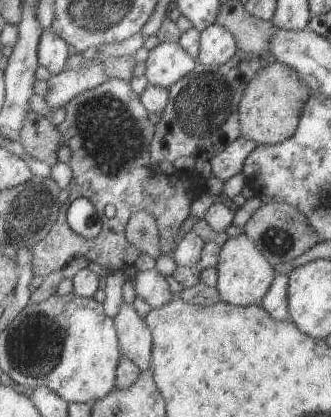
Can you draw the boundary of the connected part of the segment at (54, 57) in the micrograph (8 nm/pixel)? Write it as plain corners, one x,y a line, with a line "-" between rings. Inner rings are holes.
47,28
39,43
39,60
51,75
65,71
69,57
69,43
59,37
52,28

